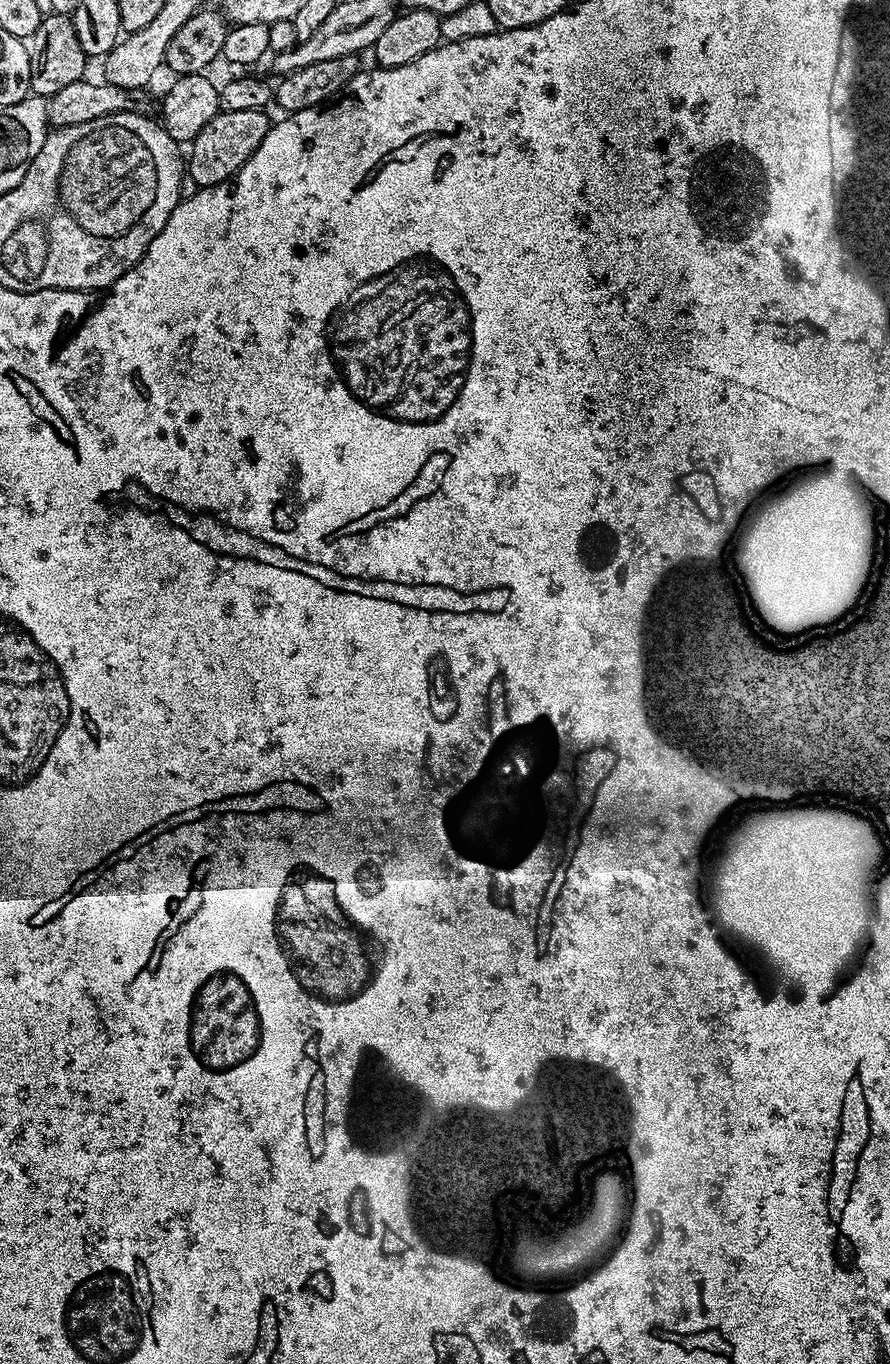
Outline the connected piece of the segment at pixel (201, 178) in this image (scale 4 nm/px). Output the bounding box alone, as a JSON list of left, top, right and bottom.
[186,110,270,189]

